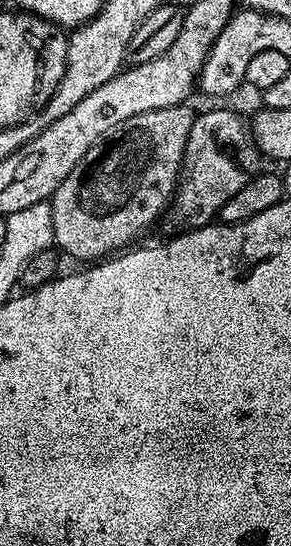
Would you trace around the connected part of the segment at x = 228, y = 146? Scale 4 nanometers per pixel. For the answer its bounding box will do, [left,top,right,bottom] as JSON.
[170,110,249,231]

